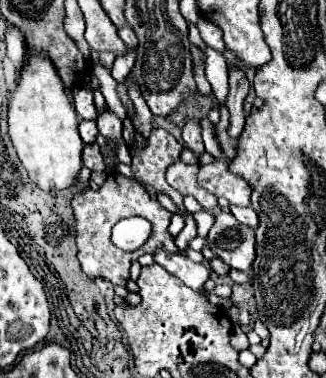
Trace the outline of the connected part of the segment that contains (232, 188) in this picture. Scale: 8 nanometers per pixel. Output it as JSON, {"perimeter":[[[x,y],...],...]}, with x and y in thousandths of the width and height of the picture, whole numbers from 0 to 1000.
{"perimeter":[[[660,421],[641,437],[617,437],[610,489],[629,495],[660,521],[690,521],[709,542],[739,542],[739,548],[770,542],[764,484],[745,468],[709,458],[702,431],[690,421]]]}

